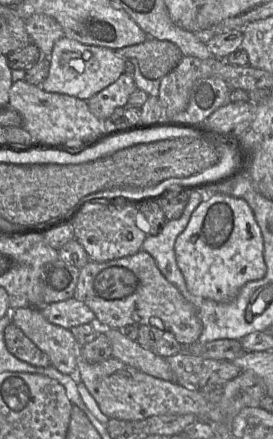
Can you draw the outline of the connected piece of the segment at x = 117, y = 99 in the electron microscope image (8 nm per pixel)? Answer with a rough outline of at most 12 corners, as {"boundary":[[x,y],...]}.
{"boundary":[[124,72],[114,83],[87,100],[101,121],[128,105],[135,90]]}

